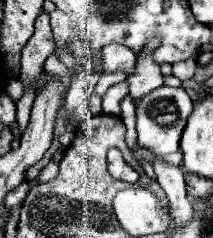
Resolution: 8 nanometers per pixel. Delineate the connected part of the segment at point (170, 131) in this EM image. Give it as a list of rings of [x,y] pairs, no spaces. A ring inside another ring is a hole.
[[[157,88],[151,94],[147,94],[139,106],[137,106],[137,134],[139,144],[155,154],[173,154],[179,150],[181,134],[185,130],[189,112],[193,108],[191,98],[181,88]]]

